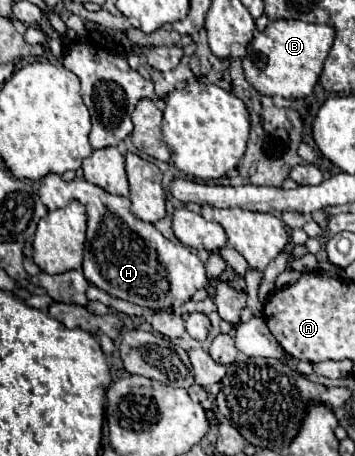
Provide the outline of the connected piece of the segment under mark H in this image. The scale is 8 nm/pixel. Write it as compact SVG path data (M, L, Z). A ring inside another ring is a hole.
M49 174L41 180L39 198L49 210L65 208L71 200L79 200L87 206L87 242L83 272L87 282L95 284L109 296L139 306L163 308L181 306L189 302L197 290L205 288L205 264L187 246L173 244L153 224L133 216L129 198L113 196L83 178L65 182L57 174Z

